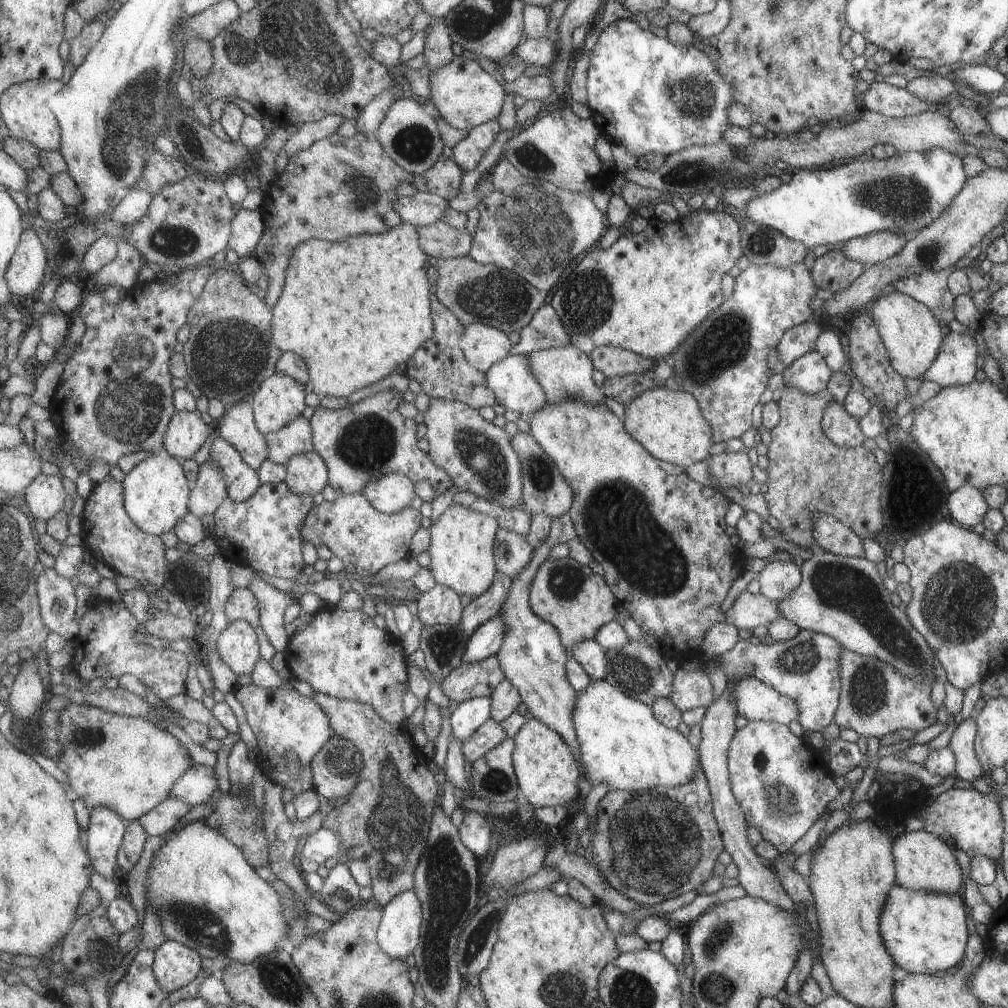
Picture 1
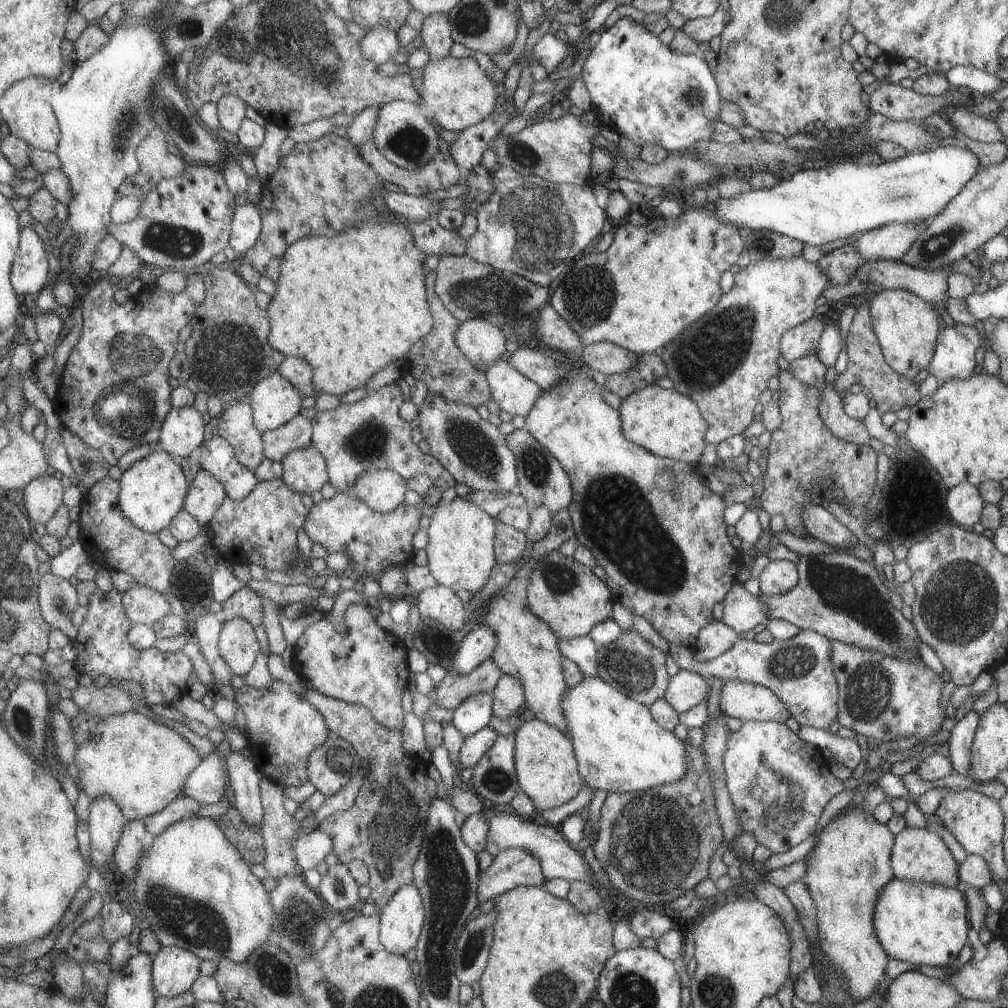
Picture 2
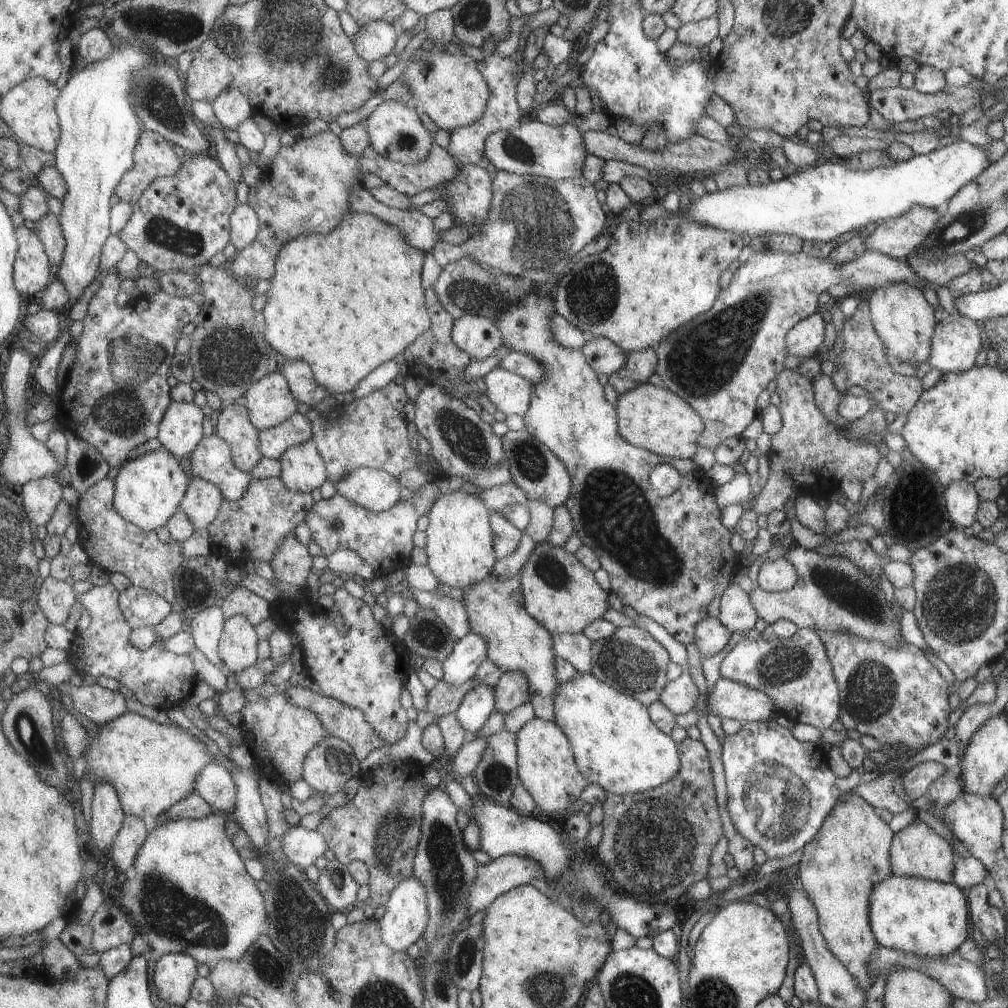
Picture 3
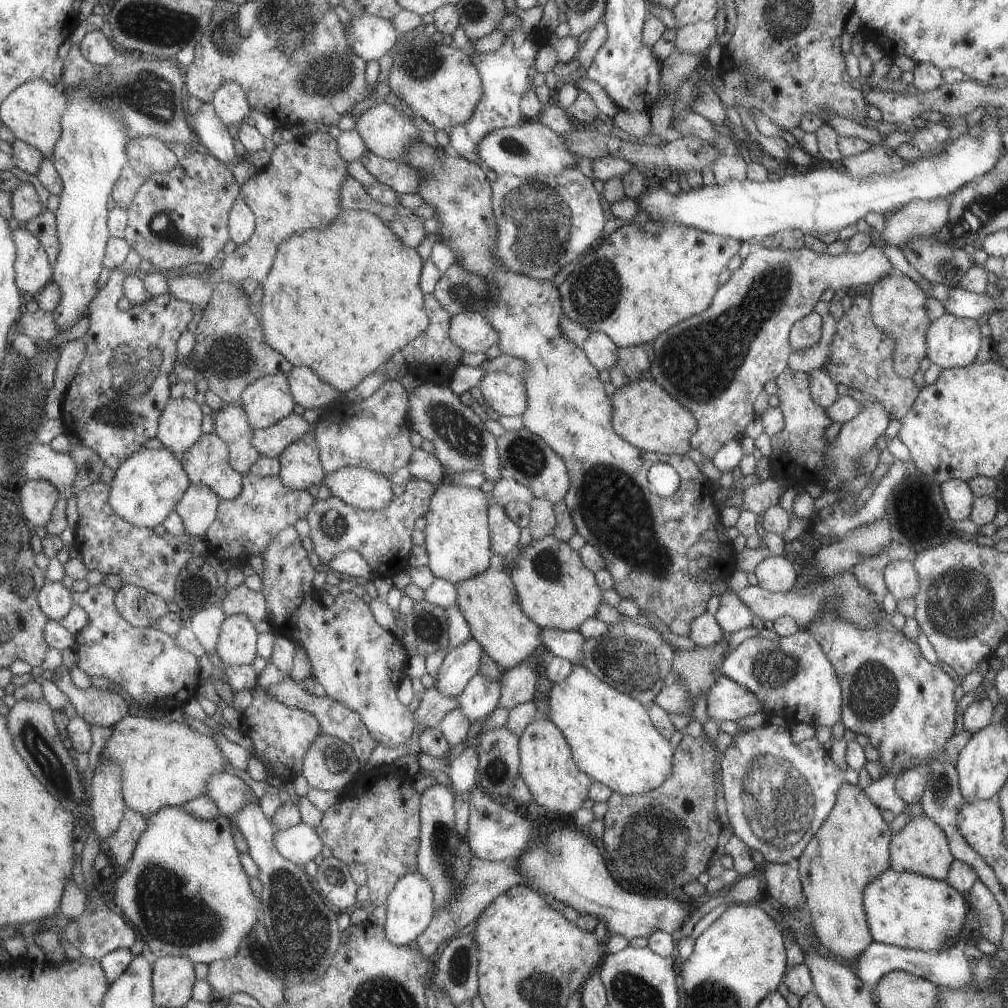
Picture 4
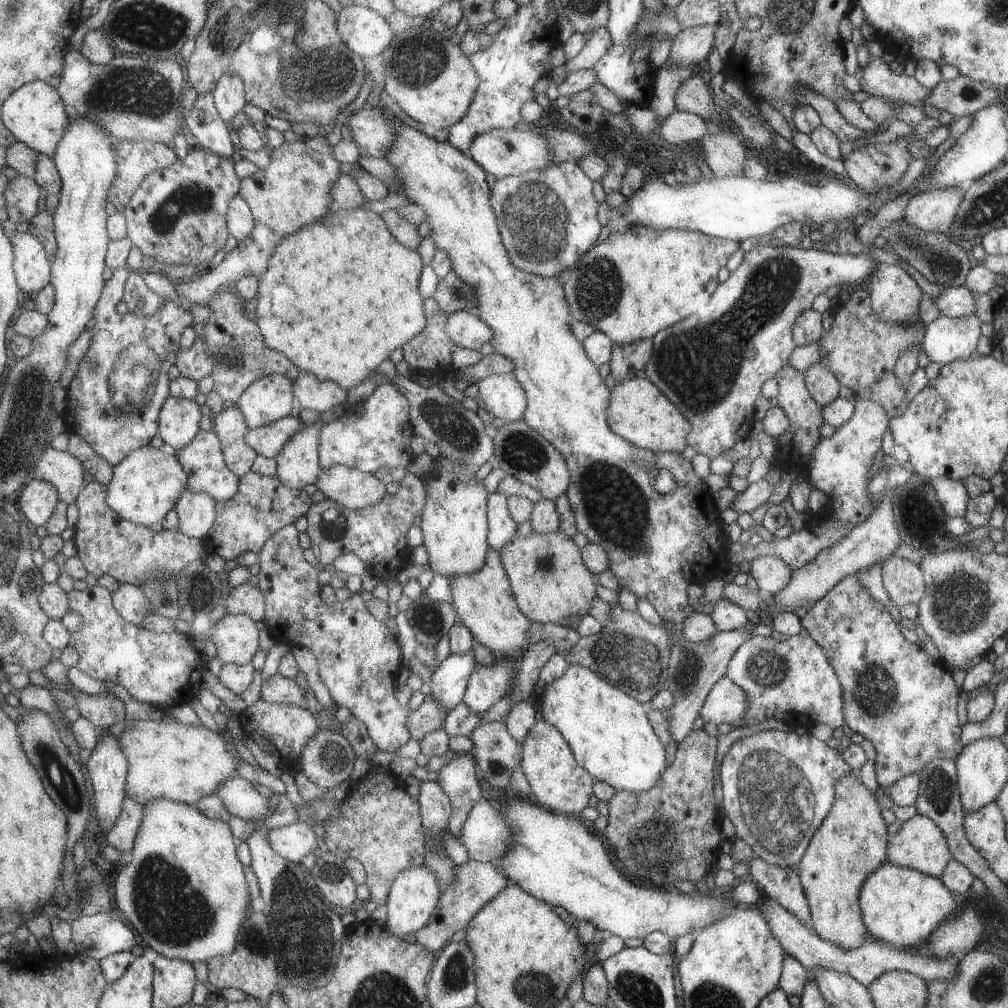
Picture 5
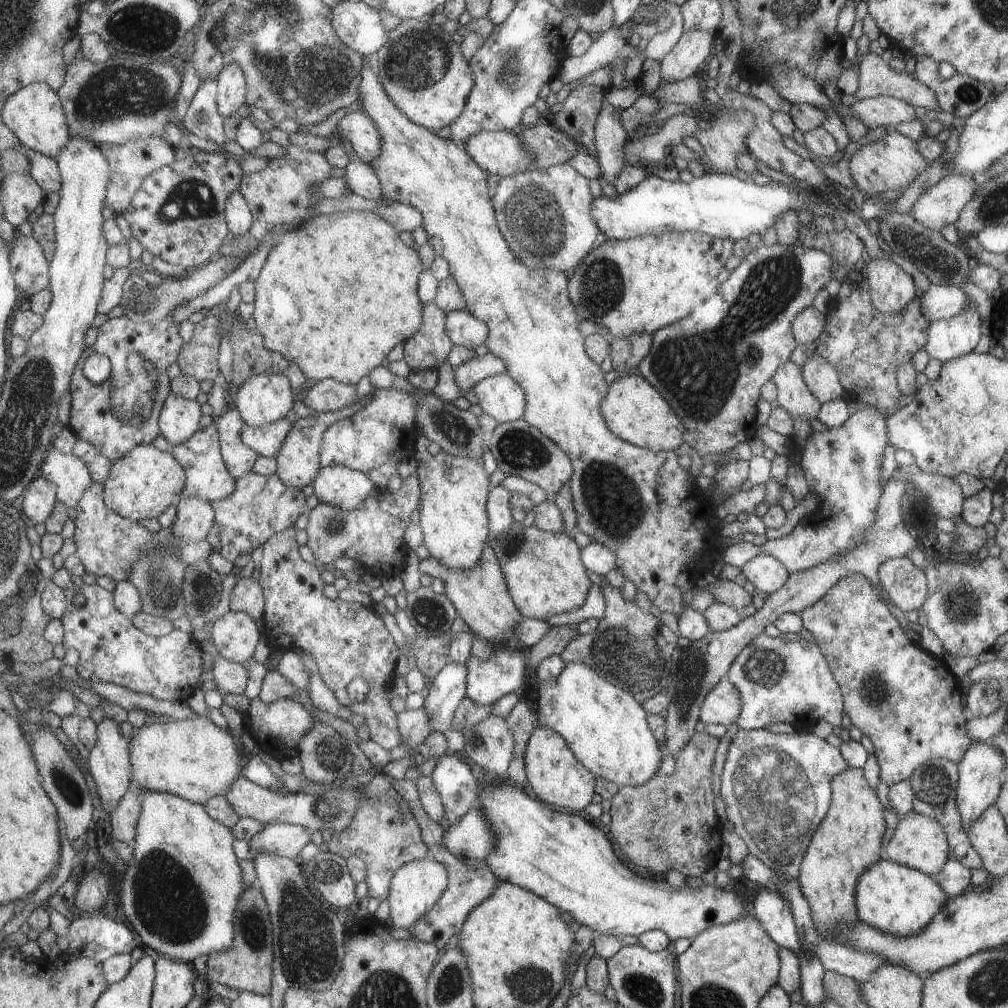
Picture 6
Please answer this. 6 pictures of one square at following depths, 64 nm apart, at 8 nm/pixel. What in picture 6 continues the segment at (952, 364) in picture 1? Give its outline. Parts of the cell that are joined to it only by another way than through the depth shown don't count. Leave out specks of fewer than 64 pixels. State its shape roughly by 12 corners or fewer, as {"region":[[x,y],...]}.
{"region":[[972,302],[928,323],[929,359],[943,363],[973,350],[979,322]]}

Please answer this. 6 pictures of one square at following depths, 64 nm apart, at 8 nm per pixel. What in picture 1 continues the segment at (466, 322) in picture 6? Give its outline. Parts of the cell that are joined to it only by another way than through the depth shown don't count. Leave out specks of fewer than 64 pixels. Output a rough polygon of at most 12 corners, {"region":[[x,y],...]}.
{"region":[[471,322],[457,346],[471,368],[486,373],[509,355],[501,329]]}

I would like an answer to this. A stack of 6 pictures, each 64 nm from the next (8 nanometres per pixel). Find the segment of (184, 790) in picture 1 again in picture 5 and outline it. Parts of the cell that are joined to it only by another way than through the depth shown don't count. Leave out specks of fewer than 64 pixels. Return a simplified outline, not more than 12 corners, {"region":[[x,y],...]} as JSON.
{"region":[[223,780],[214,794],[231,817],[263,820],[267,808],[248,780]]}

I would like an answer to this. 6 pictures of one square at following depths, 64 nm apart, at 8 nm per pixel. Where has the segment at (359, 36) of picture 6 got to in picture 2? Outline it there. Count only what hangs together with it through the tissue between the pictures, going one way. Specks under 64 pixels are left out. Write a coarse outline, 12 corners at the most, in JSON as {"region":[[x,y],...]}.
{"region":[[375,26],[361,38],[361,56],[390,62],[400,47],[395,31]]}

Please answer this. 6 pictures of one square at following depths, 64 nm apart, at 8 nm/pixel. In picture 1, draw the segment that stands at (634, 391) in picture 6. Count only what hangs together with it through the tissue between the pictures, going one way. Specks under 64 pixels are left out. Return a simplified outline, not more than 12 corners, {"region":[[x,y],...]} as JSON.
{"region":[[653,388],[625,404],[625,432],[683,469],[705,459],[712,425],[693,396]]}

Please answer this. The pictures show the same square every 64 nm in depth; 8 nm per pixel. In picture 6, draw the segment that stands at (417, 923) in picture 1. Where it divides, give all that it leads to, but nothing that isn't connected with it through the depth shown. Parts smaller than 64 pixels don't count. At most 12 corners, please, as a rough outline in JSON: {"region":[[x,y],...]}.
{"region":[[413,860],[392,876],[391,928],[413,926],[448,884],[443,864]]}

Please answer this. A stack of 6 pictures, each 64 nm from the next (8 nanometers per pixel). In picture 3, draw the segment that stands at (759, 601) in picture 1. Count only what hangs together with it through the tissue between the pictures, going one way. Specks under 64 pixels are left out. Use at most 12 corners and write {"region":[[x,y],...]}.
{"region":[[728,585],[716,617],[729,632],[747,633],[757,622],[749,596]]}

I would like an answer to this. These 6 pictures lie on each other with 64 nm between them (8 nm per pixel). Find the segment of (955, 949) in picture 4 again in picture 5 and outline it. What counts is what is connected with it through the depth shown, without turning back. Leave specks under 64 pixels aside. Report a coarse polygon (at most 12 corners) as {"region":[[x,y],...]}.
{"region":[[767,898],[757,910],[784,952],[869,986],[887,970],[949,982],[959,956],[885,943],[843,950]]}

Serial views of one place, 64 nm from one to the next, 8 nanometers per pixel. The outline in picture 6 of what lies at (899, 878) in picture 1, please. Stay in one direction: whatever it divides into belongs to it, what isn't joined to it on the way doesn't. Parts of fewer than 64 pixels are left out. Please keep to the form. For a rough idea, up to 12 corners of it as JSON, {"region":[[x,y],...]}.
{"region":[[905,813],[881,858],[934,876],[951,854],[937,820]]}

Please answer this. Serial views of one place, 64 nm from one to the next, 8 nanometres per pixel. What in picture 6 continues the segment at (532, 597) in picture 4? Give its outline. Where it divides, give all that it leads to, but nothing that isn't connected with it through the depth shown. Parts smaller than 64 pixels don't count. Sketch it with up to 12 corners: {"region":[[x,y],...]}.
{"region":[[513,522],[491,545],[521,616],[575,611],[591,582],[567,534]]}

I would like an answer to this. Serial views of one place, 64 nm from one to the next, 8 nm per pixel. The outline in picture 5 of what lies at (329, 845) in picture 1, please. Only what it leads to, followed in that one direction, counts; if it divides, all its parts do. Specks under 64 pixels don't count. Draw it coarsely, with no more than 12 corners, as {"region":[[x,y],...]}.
{"region":[[299,821],[269,829],[273,852],[294,863],[317,846]]}

